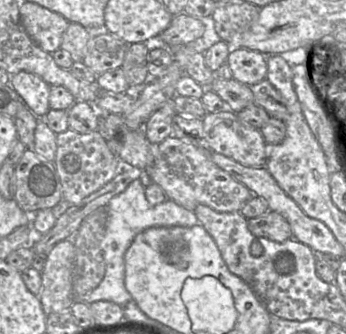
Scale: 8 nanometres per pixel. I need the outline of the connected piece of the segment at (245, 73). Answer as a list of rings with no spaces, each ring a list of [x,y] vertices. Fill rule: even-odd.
[[[232,48],[226,64],[230,67],[233,79],[252,86],[266,79],[267,56],[248,48]]]

